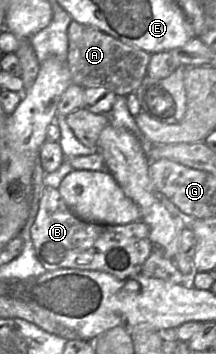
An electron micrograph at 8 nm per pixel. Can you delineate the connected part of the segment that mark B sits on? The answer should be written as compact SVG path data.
M44 186L42 190L30 235L36 256L47 271L76 268L103 271L118 279L127 279L141 272L143 263L153 251L153 245L149 238L149 227L142 220L118 225L85 222L73 214L58 189L51 186Z

